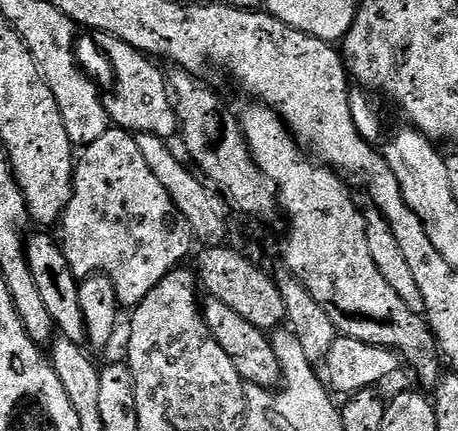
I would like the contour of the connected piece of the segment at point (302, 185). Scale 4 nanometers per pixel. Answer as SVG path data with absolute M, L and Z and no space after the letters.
M250 104L246 111L241 111L242 131L250 145L256 164L278 186L278 200L283 211L290 213L290 231L286 234L286 258L284 264L298 277L308 292L332 316L334 327L339 335L356 340L364 340L368 344L387 346L389 350L397 350L409 365L417 369L423 379L430 378L440 362L440 354L436 349L434 331L430 323L419 311L409 306L396 294L396 288L384 280L384 272L376 266L372 258L372 248L366 231L366 215L354 203L350 195L351 187L347 185L341 174L329 166L315 160L300 145L297 138L290 133L285 122L278 113L269 106Z

